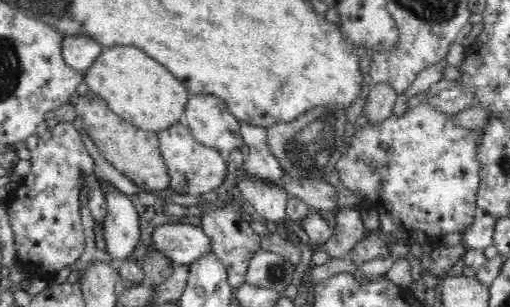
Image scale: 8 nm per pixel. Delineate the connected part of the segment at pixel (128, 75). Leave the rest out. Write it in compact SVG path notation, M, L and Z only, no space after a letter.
M132 46L103 48L100 56L83 72L83 81L89 90L98 94L109 109L131 125L162 131L177 122L183 122L184 109L190 93L160 62Z

